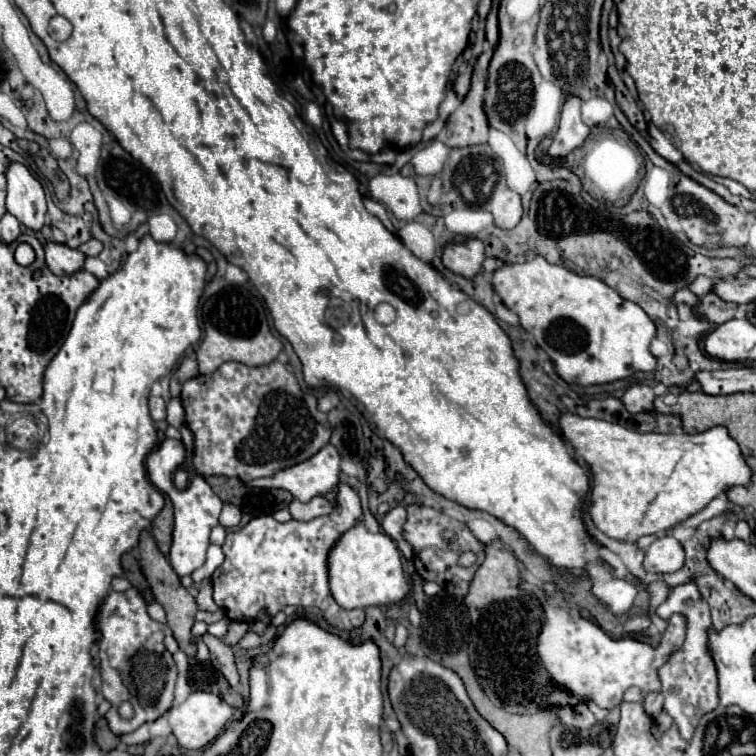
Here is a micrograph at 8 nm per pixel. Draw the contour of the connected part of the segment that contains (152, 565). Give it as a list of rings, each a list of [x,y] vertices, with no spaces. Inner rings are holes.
[[[143,532],[141,534],[141,540],[139,540],[139,554],[141,554],[141,568],[143,568],[143,574],[147,578],[147,582],[151,584],[151,590],[155,594],[155,600],[163,606],[163,610],[167,612],[167,624],[169,628],[173,630],[173,636],[175,640],[179,642],[179,648],[189,656],[189,658],[195,658],[197,654],[197,642],[191,634],[191,628],[195,624],[195,612],[197,612],[197,602],[195,598],[189,594],[187,588],[183,588],[179,576],[175,574],[175,570],[171,568],[171,564],[167,562],[167,558],[159,552],[153,536],[149,532]]]

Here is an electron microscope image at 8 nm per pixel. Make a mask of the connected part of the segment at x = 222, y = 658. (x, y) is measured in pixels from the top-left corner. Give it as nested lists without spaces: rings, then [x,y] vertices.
[[[205,634],[203,636],[203,642],[207,644],[209,652],[211,652],[211,662],[213,666],[229,680],[229,684],[233,688],[239,686],[239,672],[237,672],[237,666],[235,666],[235,656],[233,656],[233,650],[219,638],[211,636],[211,634]]]

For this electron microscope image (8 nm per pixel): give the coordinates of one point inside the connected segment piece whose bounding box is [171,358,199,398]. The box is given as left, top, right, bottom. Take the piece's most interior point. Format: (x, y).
(188, 369)

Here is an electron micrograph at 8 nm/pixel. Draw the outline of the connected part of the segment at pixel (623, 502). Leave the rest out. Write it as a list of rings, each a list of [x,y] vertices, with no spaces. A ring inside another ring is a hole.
[[[561,414],[561,430],[575,448],[575,458],[587,462],[595,476],[589,516],[603,534],[615,540],[637,542],[641,536],[663,534],[675,524],[701,512],[713,498],[719,496],[727,501],[726,492],[729,488],[751,484],[753,470],[745,462],[739,444],[729,436],[725,426],[715,426],[697,434],[643,434],[605,420]]]

